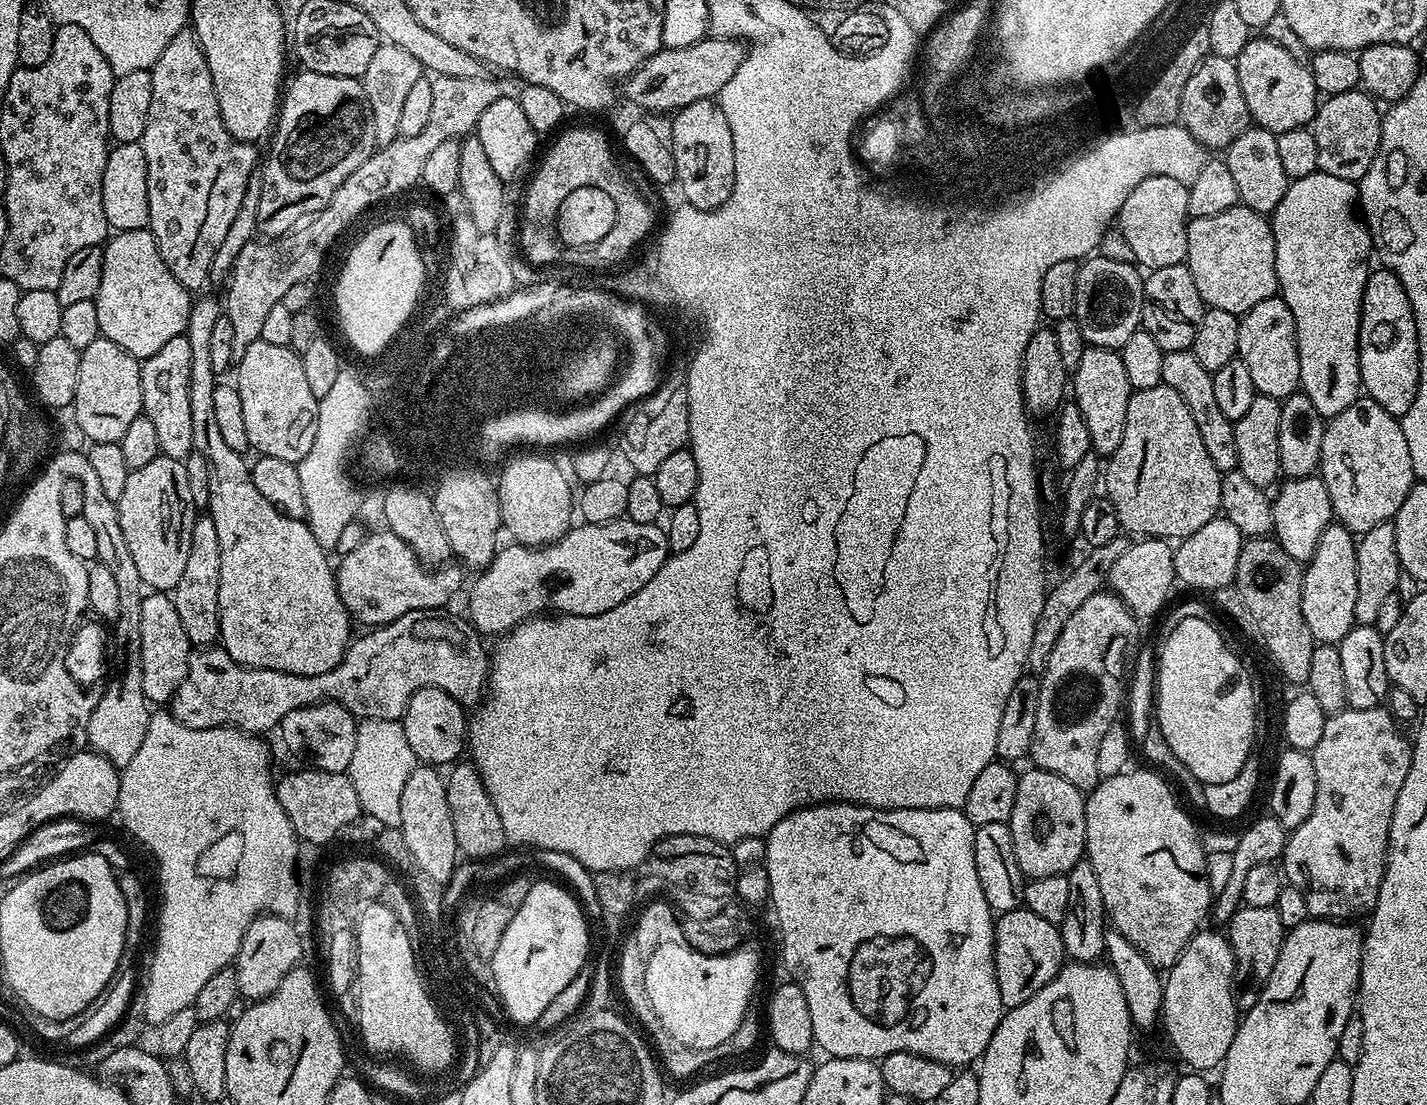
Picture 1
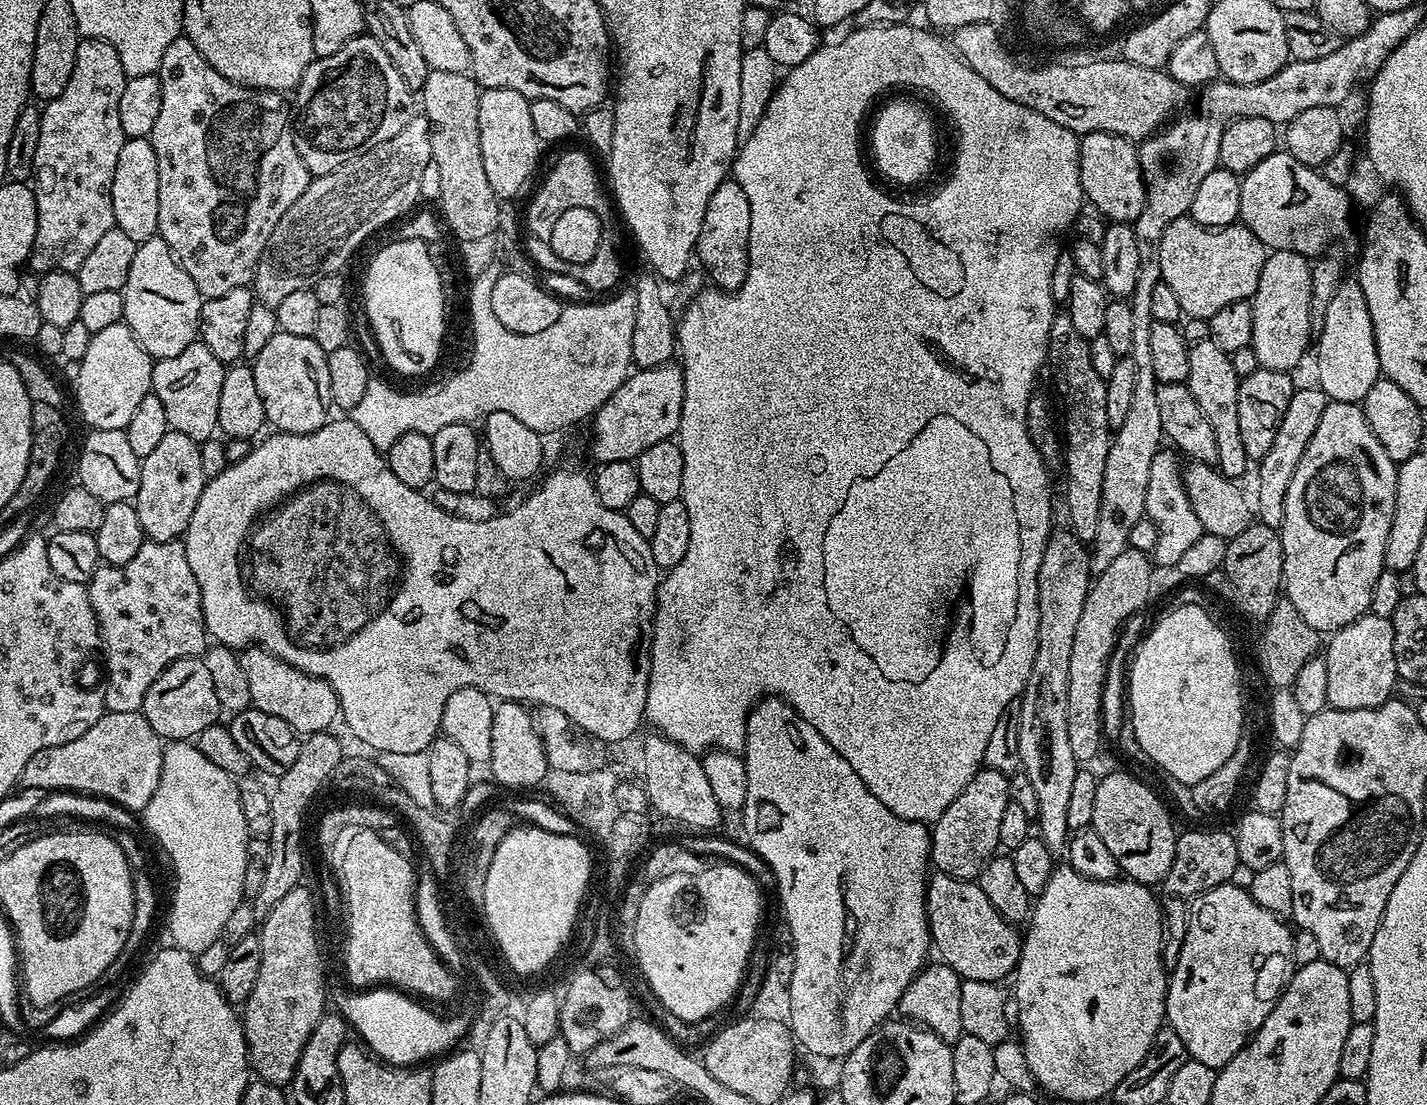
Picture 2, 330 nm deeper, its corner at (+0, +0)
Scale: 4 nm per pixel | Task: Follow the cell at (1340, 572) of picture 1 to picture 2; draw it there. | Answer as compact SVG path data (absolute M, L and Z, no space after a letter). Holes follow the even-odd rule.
M1331 401L1326 410L1322 410L1322 418L1314 429L1314 438L1310 438L1310 446L1306 446L1306 454L1302 454L1302 462L1298 462L1298 470L1294 470L1294 478L1290 478L1290 490L1286 490L1286 514L1282 518L1282 526L1278 529L1282 542L1282 558L1284 559L1283 595L1321 634L1331 634L1365 615L1370 609L1370 598L1374 594L1374 582L1378 582L1378 574L1385 572L1384 555L1386 554L1386 538L1390 538L1390 522L1394 522L1394 494L1396 493L1396 470L1398 464L1386 454L1382 442L1374 434L1370 422L1366 422L1366 414L1360 404Z

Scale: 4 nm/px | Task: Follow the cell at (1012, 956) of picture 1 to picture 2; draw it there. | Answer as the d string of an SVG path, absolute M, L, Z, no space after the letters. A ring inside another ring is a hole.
M936 872L927 881L928 935L940 951L939 959L950 965L961 981L1004 982L1016 970L1020 960L1022 936L1013 925L990 906L990 898L982 894L979 883L959 880L944 872Z

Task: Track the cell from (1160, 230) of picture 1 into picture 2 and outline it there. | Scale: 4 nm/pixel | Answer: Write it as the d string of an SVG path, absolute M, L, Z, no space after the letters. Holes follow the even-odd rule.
M1086 132L1079 137L1080 181L1087 203L1098 206L1104 219L1126 224L1134 222L1142 214L1147 188L1140 172L1140 153L1131 140L1109 132Z

